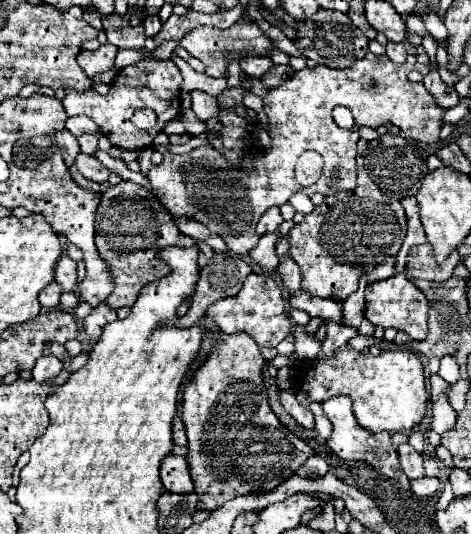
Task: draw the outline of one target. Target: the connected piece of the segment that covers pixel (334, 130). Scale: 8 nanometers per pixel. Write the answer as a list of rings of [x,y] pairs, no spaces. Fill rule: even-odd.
[[[367,53],[361,61],[355,63],[355,67],[345,71],[323,65],[305,67],[287,77],[283,85],[269,89],[263,97],[269,119],[267,133],[271,137],[271,149],[267,155],[251,157],[251,167],[245,167],[241,159],[233,163],[217,153],[211,145],[203,145],[185,155],[165,153],[163,161],[153,165],[147,177],[155,195],[171,211],[171,215],[189,217],[207,225],[211,233],[221,235],[231,255],[243,257],[255,247],[259,239],[255,231],[257,221],[271,205],[287,203],[289,197],[297,191],[303,191],[305,195],[331,195],[355,189],[359,127],[377,129],[391,123],[399,127],[409,139],[427,145],[435,143],[441,131],[443,109],[437,107],[435,99],[423,85],[427,73],[427,65],[395,65],[389,57],[377,57],[373,53]],[[337,105],[351,109],[355,117],[355,125],[351,129],[339,129],[335,125],[331,111]],[[307,149],[315,149],[325,159],[325,167],[317,183],[301,187],[295,179],[293,167],[299,153]]]

